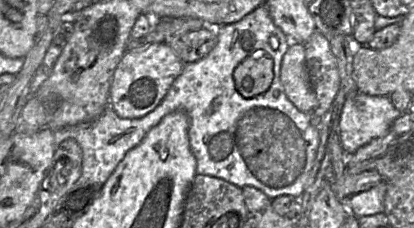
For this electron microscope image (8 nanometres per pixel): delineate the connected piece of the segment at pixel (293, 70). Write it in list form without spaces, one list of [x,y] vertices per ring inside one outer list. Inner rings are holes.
[[[291,43],[283,56],[281,83],[288,99],[304,113],[313,114],[319,106],[310,83],[303,43]]]

